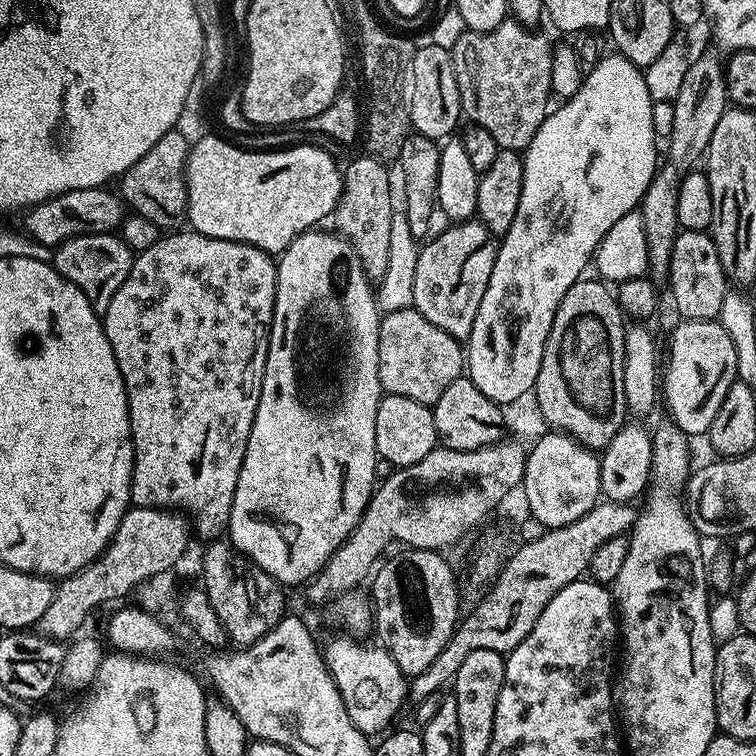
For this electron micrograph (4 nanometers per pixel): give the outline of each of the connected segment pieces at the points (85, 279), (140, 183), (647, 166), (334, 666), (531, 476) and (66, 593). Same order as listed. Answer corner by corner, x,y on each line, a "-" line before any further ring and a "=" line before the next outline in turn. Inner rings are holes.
103,232
75,236
64,241
55,249
54,267
71,284
78,286
82,294
86,294
86,298
92,304
92,309
97,314
102,314
110,306
110,298
114,298
114,294
118,294
118,290
128,281
133,259
132,249
119,235
=
173,130
166,133
134,166
125,170
123,176
119,177
119,195
125,205
135,215
154,222
161,230
176,230
185,223
188,215
188,191
184,185
184,167
188,164
188,149
190,140
-
181,223
181,224
180,224
=
617,55
616,60
611,60
611,58
605,58
599,60
597,64
591,65
587,69
586,75
584,76
584,81
582,86
578,90
578,94
574,94
570,99
563,101
559,106
561,108
553,107
549,111
548,115
545,116
542,126
538,130
538,134
534,134
534,138
529,142
528,147
523,149
522,157
524,163
524,177
521,180
521,197
517,204
517,213
514,214
514,220
510,223
510,228
507,233
502,236
502,239
499,241
497,250
496,250
496,261
494,262
494,270
490,274
490,282
486,286
486,294
482,294
482,306
478,306
478,314
474,318
474,326
472,327
472,332
468,336
466,341
466,376
467,379
474,382
474,386
478,386
478,390
482,390
482,394
486,394
486,398
490,398
494,403
502,405
506,402
513,401
514,398
517,398
521,393
525,393
526,390
535,388
536,379
538,378
538,370
542,366
542,354
544,353
544,347
546,346
546,338
550,334
550,326
554,322
554,314
558,310
558,306
562,302
562,298
566,298
566,290
570,290
570,286
574,286
576,281
581,279
585,275
584,267
591,265
593,263
596,250
599,244
602,242
604,235
607,231
610,230
612,226
624,215
628,215
631,212
637,211
640,206
641,200
644,199
646,190
650,186
650,182
656,177
658,171
658,159
656,160
656,120
652,117
652,108
654,108
654,102
650,98
650,90
646,90
646,82
644,81
644,74
641,69
637,68
634,62
630,62
626,57
=
344,639
348,640
330,641
328,648
326,644
322,652
324,663
342,694
342,702
346,706
346,714
350,714
350,722
354,722
354,726
358,726
358,730
365,734
383,733
389,727
387,724
399,714
404,700
409,699
409,681
383,647
367,648
356,641
359,639
=
555,430
544,435
527,449
522,493
530,516
544,529
561,528
585,516
601,499
600,456
572,437
=
129,507
104,553
80,572
63,577
56,584
50,607
43,612
42,618
38,618
35,631
49,640
71,641
81,631
79,628
83,626
84,619
99,604
128,596
137,585
154,574
173,571
188,548
188,532
190,536
190,528
183,515
159,508

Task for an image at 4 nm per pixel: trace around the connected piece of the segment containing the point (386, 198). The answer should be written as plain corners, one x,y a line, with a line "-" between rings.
367,154
354,159
342,172
343,192
332,215
335,231
347,240
362,262
364,273
372,282
386,274
390,258
391,223
396,205
392,202
389,168
382,160

